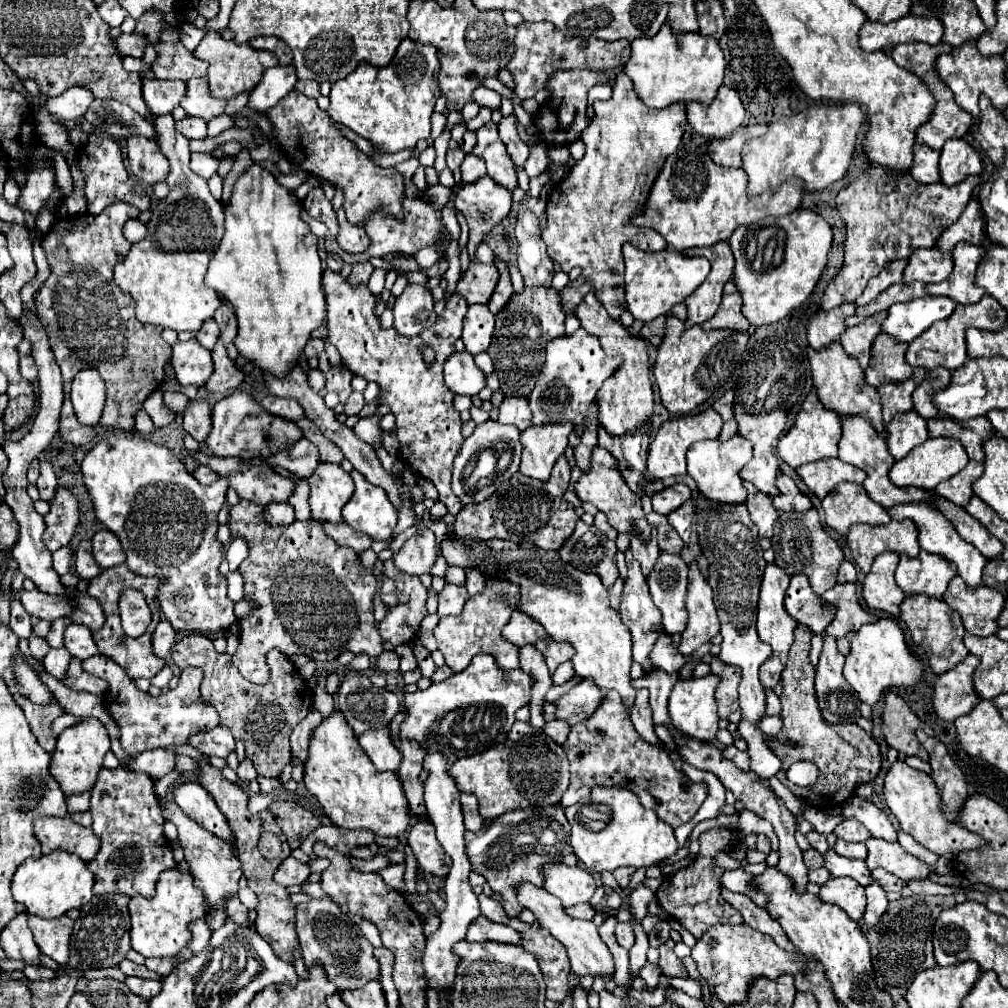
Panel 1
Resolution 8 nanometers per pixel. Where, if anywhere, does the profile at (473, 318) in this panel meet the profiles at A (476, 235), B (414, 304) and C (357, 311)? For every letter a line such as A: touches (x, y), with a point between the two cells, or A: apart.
A: apart
B: apart
C: touches (462, 321)

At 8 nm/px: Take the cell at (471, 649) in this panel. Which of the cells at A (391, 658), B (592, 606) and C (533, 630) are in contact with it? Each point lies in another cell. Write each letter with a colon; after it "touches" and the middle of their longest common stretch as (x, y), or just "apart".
A: apart
B: touches (518, 584)
C: touches (504, 626)

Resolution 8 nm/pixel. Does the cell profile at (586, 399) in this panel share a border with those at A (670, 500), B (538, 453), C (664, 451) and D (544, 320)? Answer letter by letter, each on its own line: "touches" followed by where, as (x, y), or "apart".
A: apart
B: touches (555, 422)
C: apart
D: touches (543, 360)

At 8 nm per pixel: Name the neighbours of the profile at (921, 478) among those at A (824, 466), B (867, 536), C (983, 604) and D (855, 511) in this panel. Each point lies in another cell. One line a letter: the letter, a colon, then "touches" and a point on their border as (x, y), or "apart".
A: apart
B: apart
C: apart
D: apart

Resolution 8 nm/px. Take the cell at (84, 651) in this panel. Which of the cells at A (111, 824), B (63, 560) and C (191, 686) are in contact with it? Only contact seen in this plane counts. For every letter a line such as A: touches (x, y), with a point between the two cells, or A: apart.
A: apart
B: apart
C: touches (91, 656)

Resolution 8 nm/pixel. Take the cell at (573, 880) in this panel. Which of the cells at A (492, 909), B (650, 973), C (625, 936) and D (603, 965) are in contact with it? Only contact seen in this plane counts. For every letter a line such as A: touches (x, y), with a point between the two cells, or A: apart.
A: apart
B: apart
C: apart
D: touches (555, 896)

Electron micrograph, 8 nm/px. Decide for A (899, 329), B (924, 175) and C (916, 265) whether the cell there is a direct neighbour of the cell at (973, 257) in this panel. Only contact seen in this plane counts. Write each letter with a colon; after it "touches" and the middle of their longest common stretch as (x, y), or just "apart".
A: touches (944, 295)
B: apart
C: touches (948, 275)

